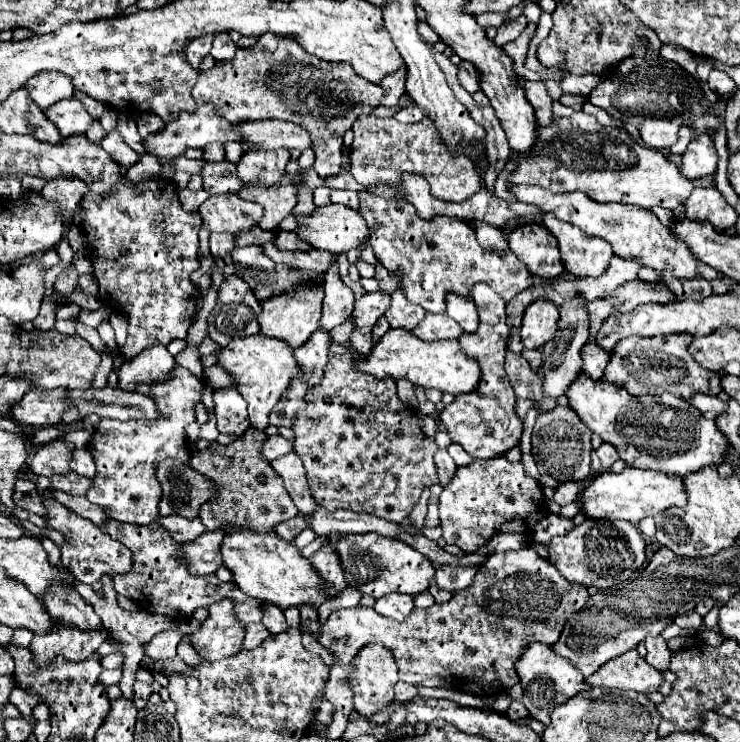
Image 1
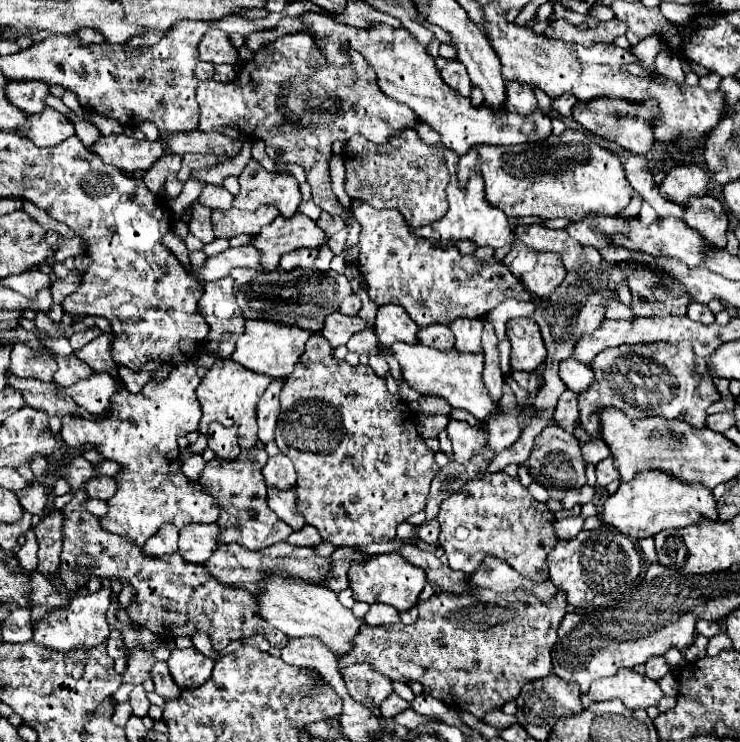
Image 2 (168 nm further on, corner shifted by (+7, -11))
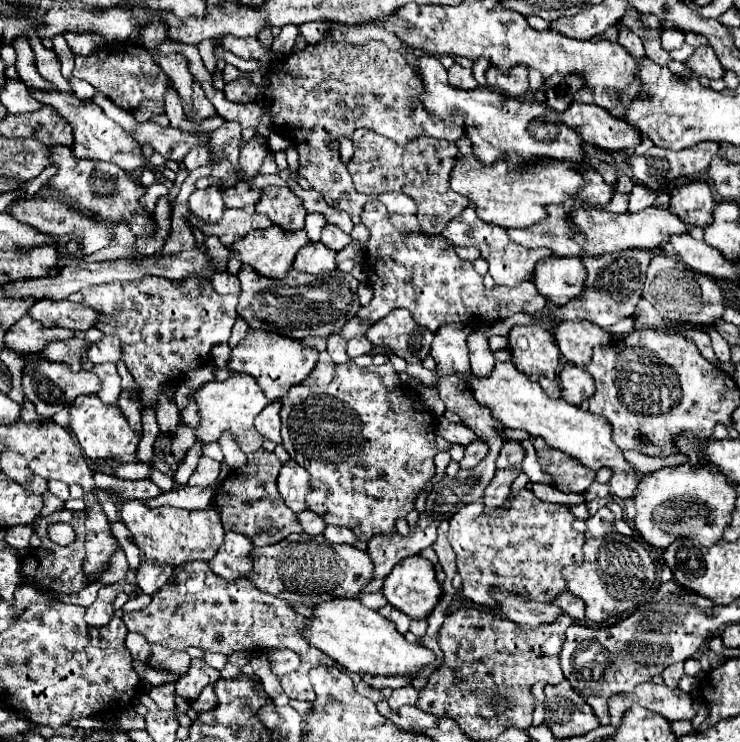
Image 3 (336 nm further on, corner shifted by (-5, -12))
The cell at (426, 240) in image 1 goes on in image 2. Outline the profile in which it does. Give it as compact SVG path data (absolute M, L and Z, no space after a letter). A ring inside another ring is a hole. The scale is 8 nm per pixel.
M360 199L352 201L352 215L360 223L360 257L358 271L368 285L368 297L380 307L386 303L400 305L408 311L408 315L416 321L418 327L428 327L432 323L450 323L458 317L480 319L492 307L506 299L532 301L532 295L524 291L524 285L512 275L512 271L504 263L496 263L494 259L476 261L472 255L460 255L452 241L440 243L436 239L420 239L410 233L404 217L396 209L374 209Z

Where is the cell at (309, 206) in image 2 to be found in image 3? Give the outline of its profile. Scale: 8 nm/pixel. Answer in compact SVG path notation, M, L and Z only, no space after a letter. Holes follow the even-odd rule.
M312 212L312 214L306 216L306 228L304 230L308 232L308 238L312 242L318 242L320 240L320 232L322 232L324 224L326 224L326 218L320 212Z

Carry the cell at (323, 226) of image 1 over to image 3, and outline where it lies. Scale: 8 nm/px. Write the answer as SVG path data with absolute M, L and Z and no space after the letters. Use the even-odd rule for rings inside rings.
M272 226L266 230L254 230L228 248L238 250L242 262L254 268L258 274L284 278L296 252L310 242L312 240L308 240L304 230L284 232L280 226Z

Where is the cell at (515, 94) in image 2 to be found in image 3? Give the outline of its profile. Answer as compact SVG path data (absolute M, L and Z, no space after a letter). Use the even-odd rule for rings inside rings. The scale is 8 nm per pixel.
M522 64L512 68L508 74L502 74L498 68L490 66L486 72L486 82L490 88L504 92L504 96L508 98L520 98L530 90L528 68L524 68Z

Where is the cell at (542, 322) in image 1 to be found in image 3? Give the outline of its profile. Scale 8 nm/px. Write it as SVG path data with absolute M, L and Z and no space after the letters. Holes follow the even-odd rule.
M512 326L508 340L514 354L514 366L530 380L540 376L554 380L558 376L560 352L556 352L552 332L540 326Z

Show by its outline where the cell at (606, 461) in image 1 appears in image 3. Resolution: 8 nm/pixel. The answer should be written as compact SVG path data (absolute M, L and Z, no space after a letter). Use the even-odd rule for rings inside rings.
M614 472L612 478L610 478L610 492L618 498L634 496L636 484L638 484L636 476L628 476L626 472Z

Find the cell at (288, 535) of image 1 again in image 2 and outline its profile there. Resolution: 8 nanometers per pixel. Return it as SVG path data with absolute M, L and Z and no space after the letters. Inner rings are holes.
M304 527L300 531L294 531L290 537L288 537L288 543L296 543L296 545L318 545L322 539L320 539L320 533L314 529L314 527Z

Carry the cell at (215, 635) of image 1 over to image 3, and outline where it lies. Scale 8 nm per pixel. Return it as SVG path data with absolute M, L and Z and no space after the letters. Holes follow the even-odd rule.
M196 658L190 662L190 670L182 674L180 680L176 682L176 694L180 694L186 700L192 700L202 692L202 688L214 684L218 678L220 678L218 670L210 668L204 660Z

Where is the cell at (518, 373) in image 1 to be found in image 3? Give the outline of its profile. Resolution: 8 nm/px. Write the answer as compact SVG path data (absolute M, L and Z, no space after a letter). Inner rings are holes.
M504 440L500 456L496 460L496 468L508 468L508 466L516 466L524 460L526 450L522 448L522 444L518 440Z

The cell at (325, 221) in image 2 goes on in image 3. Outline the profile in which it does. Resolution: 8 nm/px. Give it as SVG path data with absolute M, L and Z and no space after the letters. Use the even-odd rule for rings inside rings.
M326 224L324 226L324 232L322 232L322 238L320 238L322 244L326 244L328 248L336 248L336 250L342 250L344 246L348 246L352 242L350 236L346 236L338 226L334 224Z

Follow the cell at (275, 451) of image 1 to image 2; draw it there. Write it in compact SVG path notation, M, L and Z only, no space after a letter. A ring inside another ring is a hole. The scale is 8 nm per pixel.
M282 453L268 459L266 467L262 469L262 475L264 475L264 481L266 481L268 487L276 487L280 491L294 489L296 487L296 479L298 479L292 461L286 455L282 455Z

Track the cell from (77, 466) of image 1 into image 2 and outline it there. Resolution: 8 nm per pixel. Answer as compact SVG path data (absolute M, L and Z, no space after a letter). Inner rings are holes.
M96 477L96 479L90 479L88 483L84 483L84 489L88 491L90 497L108 501L116 493L116 479L114 477Z

